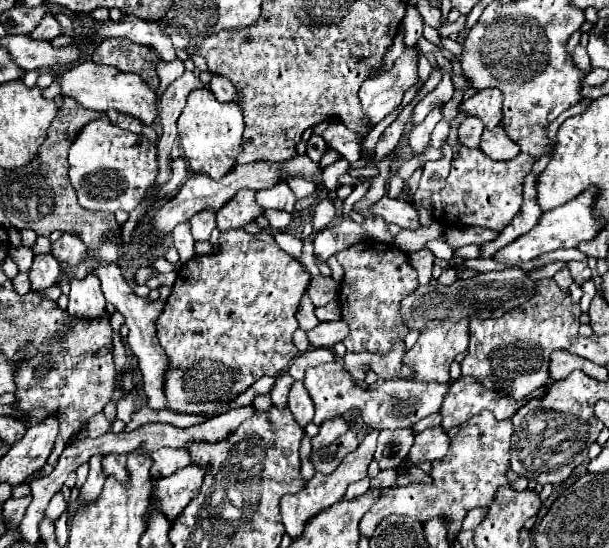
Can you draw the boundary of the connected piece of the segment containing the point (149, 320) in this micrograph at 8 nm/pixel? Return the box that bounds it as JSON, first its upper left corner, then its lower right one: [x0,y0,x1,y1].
[97,263,171,411]

